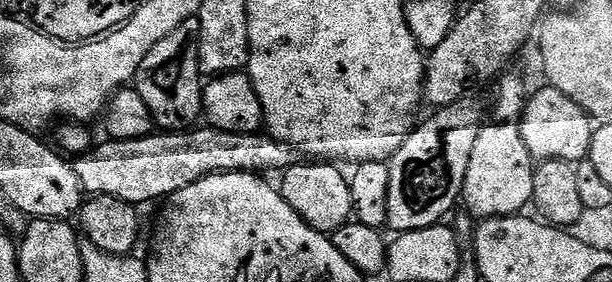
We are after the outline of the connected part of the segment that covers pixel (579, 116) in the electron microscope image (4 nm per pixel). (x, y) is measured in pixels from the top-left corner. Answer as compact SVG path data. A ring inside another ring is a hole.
M544 87L530 94L527 106L523 108L523 122L521 133L525 145L529 147L536 162L541 161L569 161L578 163L588 160L591 151L591 140L596 126L593 119L561 91Z

